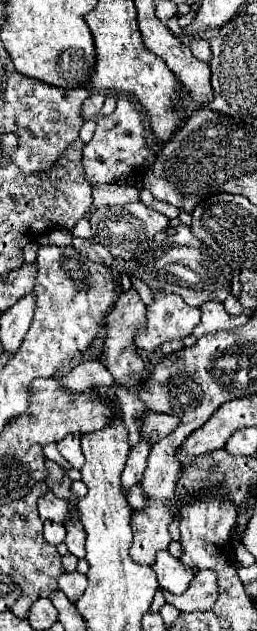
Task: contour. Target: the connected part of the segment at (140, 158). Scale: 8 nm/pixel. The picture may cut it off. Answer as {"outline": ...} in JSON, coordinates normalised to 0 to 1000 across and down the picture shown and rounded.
{"outline":[[[471,155],[471,158],[455,158],[447,177],[393,184],[377,190],[370,212],[362,212],[354,225],[331,228],[331,235],[323,235],[331,282],[346,292],[377,292],[377,288],[447,288],[486,273],[533,276],[549,269],[541,263],[588,260],[611,238],[619,235],[603,235],[603,228],[595,228],[564,181],[525,174],[518,155]]]}

